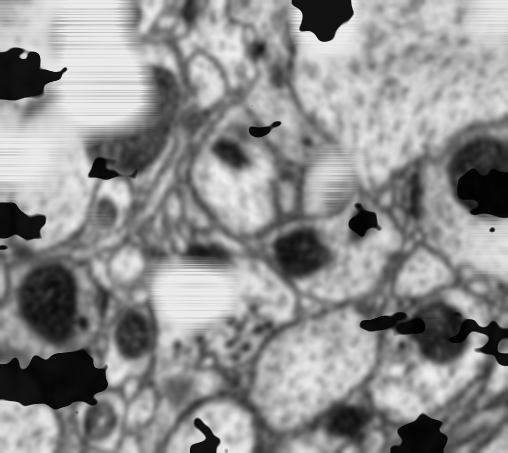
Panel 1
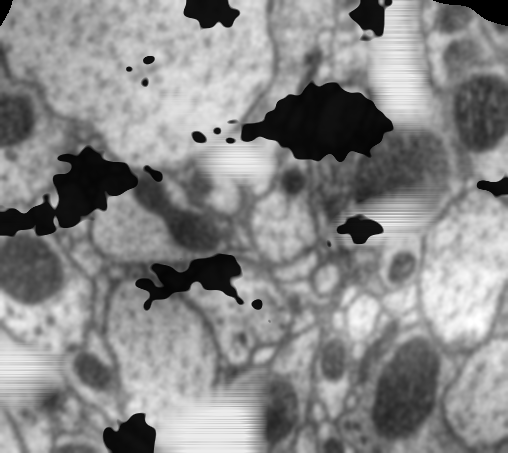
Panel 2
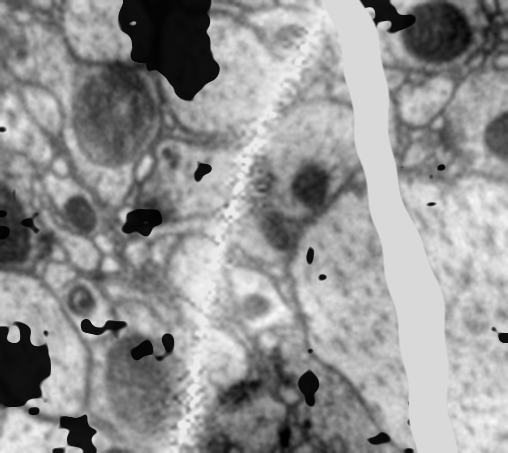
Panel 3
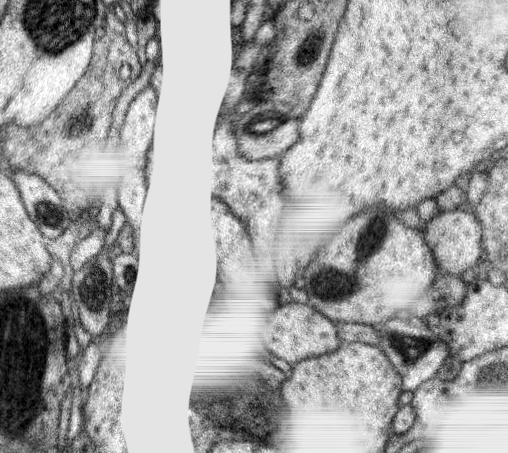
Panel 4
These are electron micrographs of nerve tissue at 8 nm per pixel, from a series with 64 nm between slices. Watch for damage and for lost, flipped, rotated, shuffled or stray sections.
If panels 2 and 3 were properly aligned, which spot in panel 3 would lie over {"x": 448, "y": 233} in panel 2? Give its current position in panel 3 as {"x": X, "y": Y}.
{"x": 72, "y": 358}

